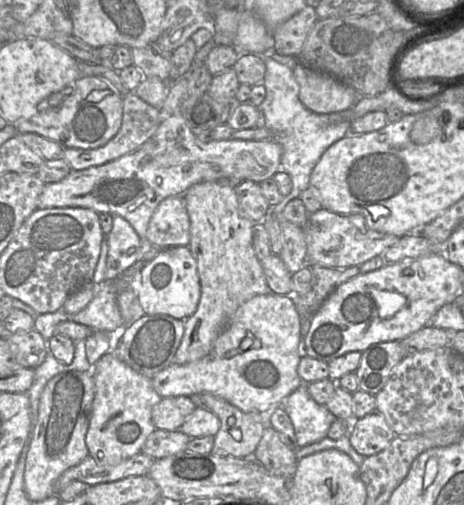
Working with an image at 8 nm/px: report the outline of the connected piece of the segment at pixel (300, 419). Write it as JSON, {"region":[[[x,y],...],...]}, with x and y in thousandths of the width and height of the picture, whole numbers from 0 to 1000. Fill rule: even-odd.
{"region":[[[651,758],[606,800],[627,830],[644,885],[705,865],[713,840],[726,830],[700,802],[685,800],[668,784],[664,760]]]}

